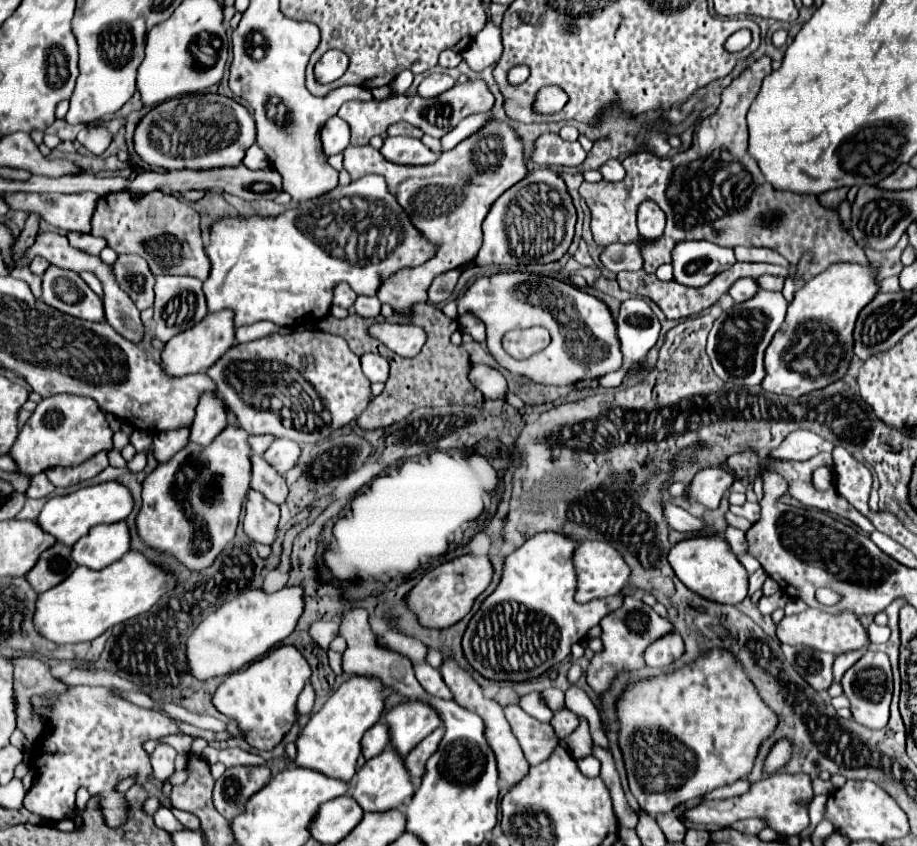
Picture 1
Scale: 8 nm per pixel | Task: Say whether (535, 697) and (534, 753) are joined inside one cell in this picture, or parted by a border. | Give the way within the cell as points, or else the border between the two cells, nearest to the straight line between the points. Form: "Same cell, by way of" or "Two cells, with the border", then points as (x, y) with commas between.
Two cells, with the border (518, 704), (531, 717), (545, 723), (550, 723)

